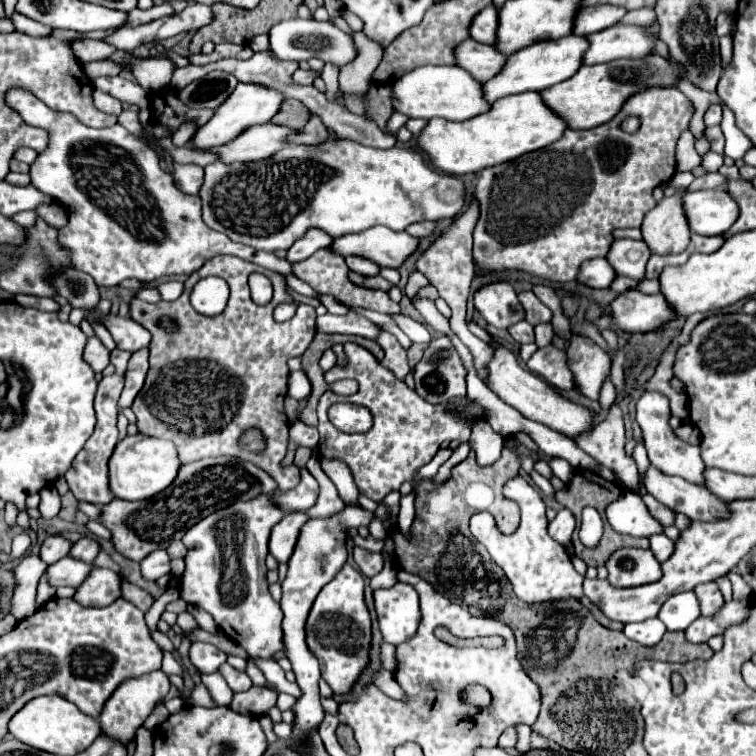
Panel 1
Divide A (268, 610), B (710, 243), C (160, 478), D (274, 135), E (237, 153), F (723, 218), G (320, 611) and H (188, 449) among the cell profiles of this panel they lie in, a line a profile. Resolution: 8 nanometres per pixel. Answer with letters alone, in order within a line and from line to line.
A
B
C
D E
F
G
H

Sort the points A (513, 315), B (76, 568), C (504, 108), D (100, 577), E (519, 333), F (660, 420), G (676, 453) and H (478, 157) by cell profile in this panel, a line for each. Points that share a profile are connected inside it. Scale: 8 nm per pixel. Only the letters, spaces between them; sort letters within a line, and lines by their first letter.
A
B
C H
D
E
F G

